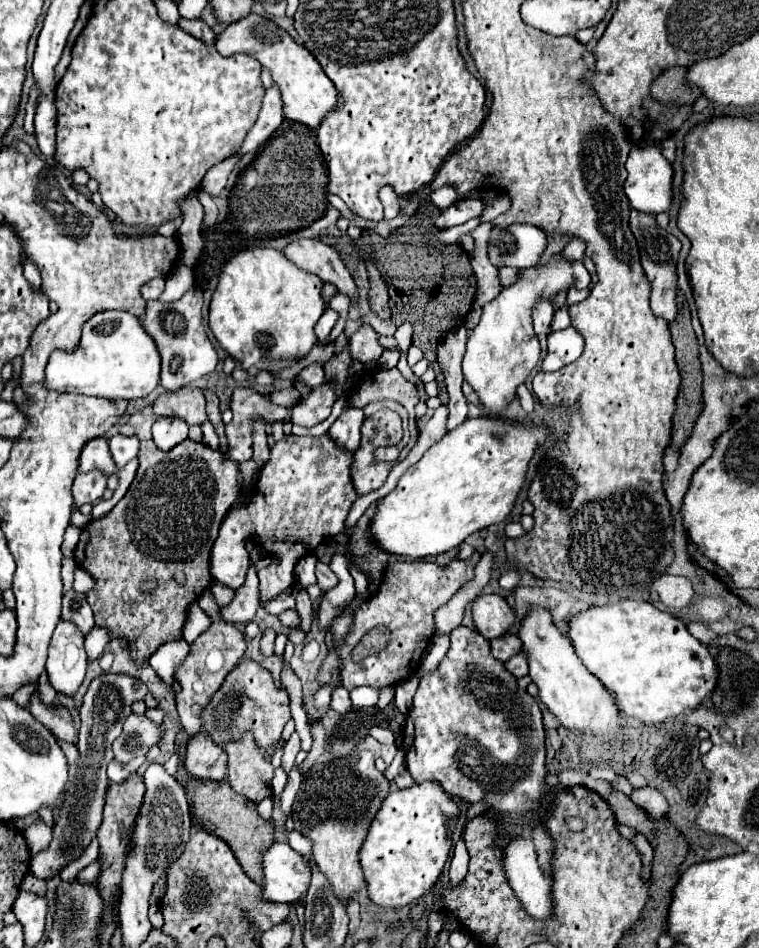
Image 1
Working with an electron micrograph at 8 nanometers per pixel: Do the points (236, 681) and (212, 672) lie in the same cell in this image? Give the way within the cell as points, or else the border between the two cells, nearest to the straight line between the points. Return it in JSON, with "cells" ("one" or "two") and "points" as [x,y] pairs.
{"cells":"two","points":[[202,730],[202,715],[204,709],[209,705],[209,700],[223,685],[230,671],[234,670],[234,667],[243,660]]}

